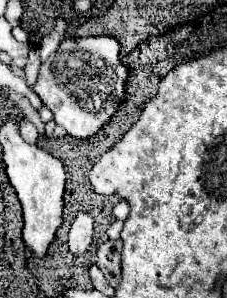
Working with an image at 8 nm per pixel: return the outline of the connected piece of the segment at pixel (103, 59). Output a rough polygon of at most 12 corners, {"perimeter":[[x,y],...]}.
{"perimeter":[[115,37],[65,39],[33,91],[69,135],[125,101]]}

